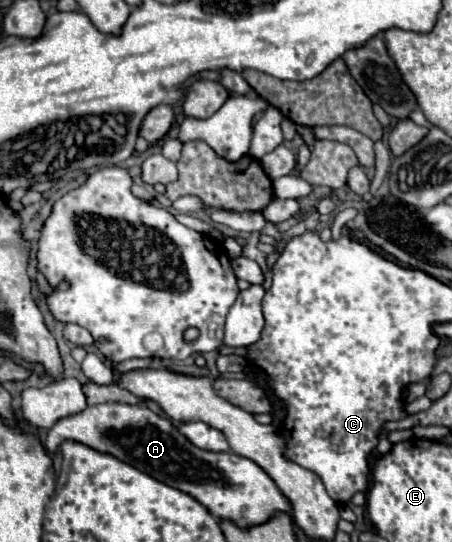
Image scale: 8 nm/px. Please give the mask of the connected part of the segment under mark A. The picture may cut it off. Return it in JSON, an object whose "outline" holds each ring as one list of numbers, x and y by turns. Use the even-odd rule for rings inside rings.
{"outline":[[118,402,86,406,78,414,60,418,48,430,44,446,50,454,56,454,64,440,74,440,96,452,112,454,140,472,194,496,216,520,224,518,246,520,246,524,262,524,270,512,286,512,290,508,290,502,280,494,276,484,258,464,232,452,208,452,194,446,168,418,154,414,146,406]]}

